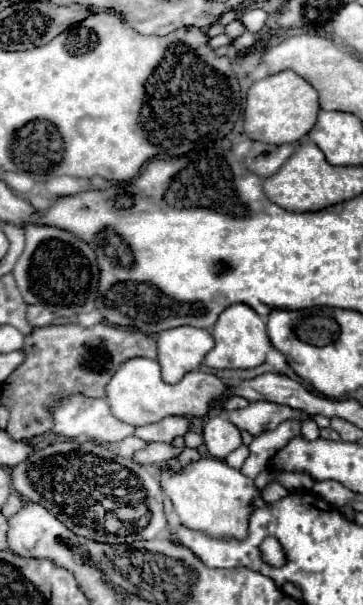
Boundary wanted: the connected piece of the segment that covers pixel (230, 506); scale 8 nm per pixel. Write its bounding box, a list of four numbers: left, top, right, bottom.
[161,458,261,540]

